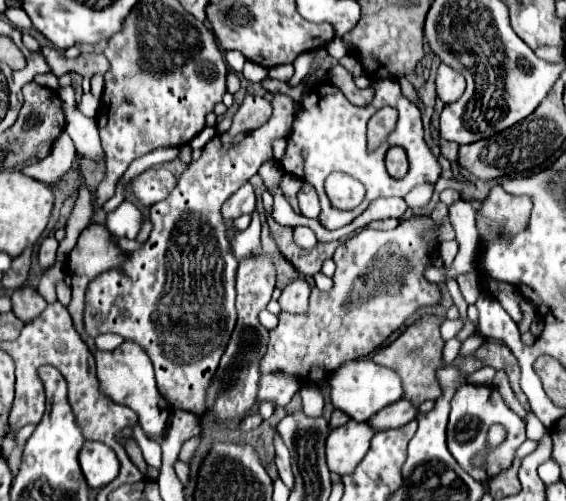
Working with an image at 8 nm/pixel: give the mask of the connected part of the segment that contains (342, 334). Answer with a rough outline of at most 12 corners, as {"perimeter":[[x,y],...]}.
{"perimeter":[[430,216],[364,228],[334,252],[332,290],[278,316],[260,362],[324,388],[440,286]]}

